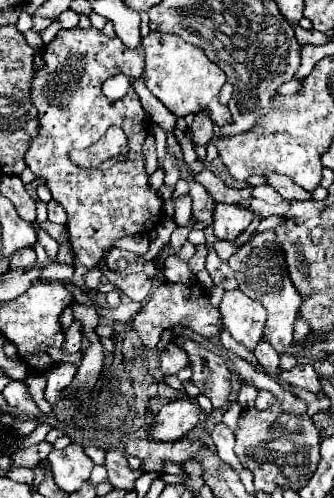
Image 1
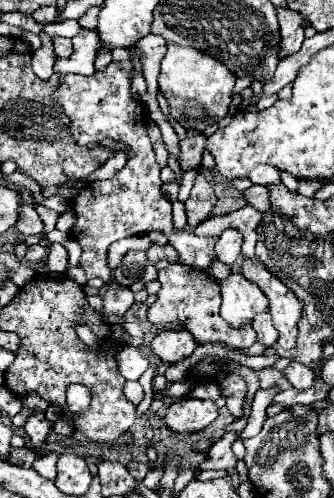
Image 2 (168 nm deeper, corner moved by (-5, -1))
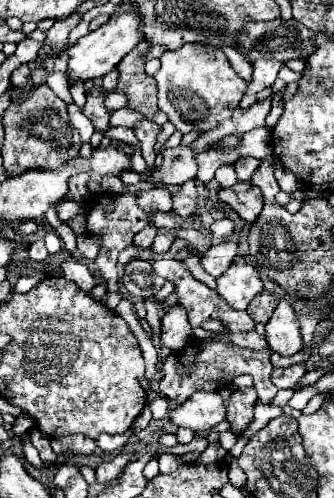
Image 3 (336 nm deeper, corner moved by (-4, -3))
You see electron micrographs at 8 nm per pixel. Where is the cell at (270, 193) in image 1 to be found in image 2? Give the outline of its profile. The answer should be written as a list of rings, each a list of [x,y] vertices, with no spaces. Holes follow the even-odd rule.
[[[252,185],[242,195],[256,211],[268,211],[268,189],[264,185]]]

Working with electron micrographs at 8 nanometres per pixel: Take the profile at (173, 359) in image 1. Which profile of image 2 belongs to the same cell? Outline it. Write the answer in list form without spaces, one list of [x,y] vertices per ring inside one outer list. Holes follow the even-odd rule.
[[[170,329],[162,331],[152,341],[152,353],[156,353],[166,363],[178,363],[186,357],[190,357],[196,349],[196,339],[190,331],[184,329]]]

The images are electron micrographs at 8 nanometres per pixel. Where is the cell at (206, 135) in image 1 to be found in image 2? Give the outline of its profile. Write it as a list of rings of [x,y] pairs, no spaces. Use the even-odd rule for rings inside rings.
[[[196,133],[196,135],[192,135],[180,143],[180,167],[182,167],[182,171],[190,171],[190,169],[198,171],[200,169],[200,161],[202,161],[202,153],[204,153],[204,141],[206,141],[206,137]]]

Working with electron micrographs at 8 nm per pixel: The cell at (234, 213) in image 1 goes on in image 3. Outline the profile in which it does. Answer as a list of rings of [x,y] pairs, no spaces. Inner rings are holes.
[[[221,241],[221,243],[215,243],[207,251],[207,255],[201,259],[201,263],[203,263],[203,269],[217,279],[233,263],[235,255],[237,255],[237,243],[235,241]]]

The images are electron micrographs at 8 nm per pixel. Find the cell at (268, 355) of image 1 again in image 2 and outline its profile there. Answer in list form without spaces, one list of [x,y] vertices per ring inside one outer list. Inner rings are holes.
[[[266,309],[264,313],[260,313],[260,315],[254,317],[252,327],[256,329],[258,341],[260,341],[264,347],[270,347],[270,345],[276,341],[276,329],[274,329],[274,325],[272,325],[272,317],[270,317],[268,309]]]

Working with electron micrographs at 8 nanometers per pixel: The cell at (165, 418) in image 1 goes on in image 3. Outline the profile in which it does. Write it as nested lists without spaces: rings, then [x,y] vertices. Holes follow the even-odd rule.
[[[199,391],[193,393],[183,405],[171,409],[169,419],[177,427],[199,431],[209,431],[225,419],[225,405],[219,393],[215,391]]]

